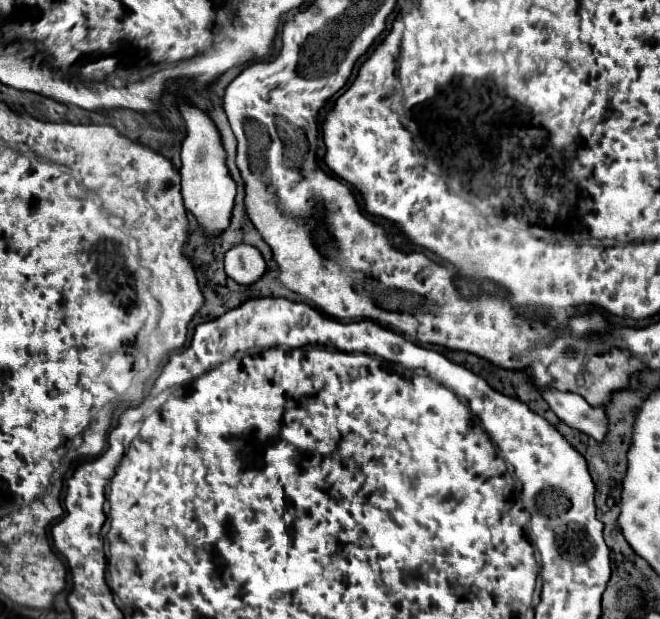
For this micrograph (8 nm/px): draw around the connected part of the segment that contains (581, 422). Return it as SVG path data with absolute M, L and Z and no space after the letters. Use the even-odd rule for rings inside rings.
M541 388L541 396L549 408L571 428L593 436L597 442L603 440L607 432L607 418L603 408L587 404L579 394L567 394L555 388Z

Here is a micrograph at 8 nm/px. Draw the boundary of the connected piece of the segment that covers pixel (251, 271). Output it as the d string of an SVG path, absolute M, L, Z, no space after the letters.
M237 244L225 254L225 272L237 284L253 284L265 274L265 260L255 246Z

